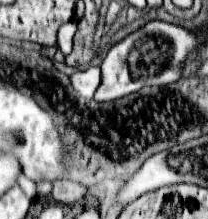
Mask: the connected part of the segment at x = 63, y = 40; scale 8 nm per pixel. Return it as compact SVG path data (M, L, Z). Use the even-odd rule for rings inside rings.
M73 19L61 26L57 33L57 47L67 57L73 49L73 37L77 30L77 20Z

